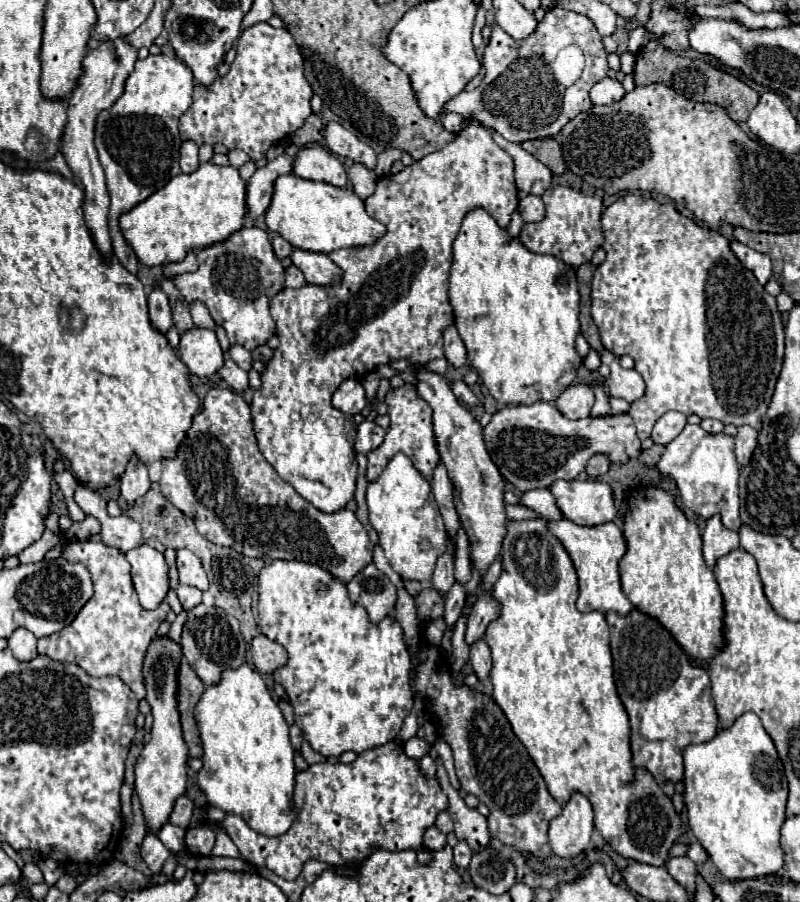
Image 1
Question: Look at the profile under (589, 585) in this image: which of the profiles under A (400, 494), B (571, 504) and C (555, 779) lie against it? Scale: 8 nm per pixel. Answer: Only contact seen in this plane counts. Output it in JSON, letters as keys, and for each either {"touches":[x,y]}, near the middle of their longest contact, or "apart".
{"A":"apart","B":{"touches":[585,525]},"C":{"touches":[575,571]}}

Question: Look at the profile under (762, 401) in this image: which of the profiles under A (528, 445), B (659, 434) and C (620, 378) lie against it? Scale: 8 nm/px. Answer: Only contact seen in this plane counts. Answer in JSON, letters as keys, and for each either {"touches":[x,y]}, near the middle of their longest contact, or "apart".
{"A":{"touches":[634,426]},"B":{"touches":[662,415]},"C":{"touches":[644,384]}}

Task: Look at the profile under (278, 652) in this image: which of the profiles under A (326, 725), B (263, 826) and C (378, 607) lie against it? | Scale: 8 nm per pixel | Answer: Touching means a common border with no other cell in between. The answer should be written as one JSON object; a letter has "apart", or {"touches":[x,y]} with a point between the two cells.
{"A":{"touches":[281,645]},"B":{"touches":[254,667]},"C":"apart"}

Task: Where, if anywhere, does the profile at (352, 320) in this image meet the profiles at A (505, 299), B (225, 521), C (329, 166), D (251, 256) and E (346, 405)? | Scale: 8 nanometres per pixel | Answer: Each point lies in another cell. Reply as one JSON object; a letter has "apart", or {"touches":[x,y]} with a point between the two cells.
{"A":{"touches":[452,250]},"B":{"touches":[281,476]},"C":"apart","D":{"touches":[270,311]},"E":{"touches":[332,395]}}

